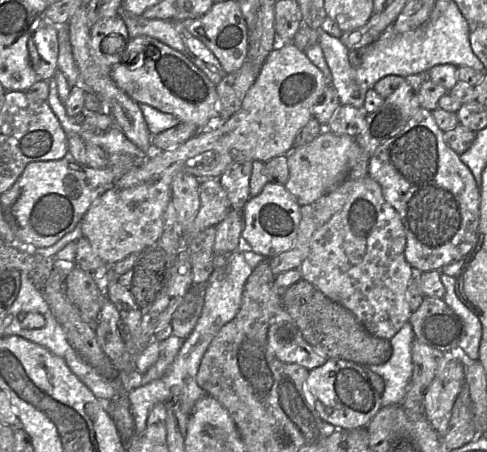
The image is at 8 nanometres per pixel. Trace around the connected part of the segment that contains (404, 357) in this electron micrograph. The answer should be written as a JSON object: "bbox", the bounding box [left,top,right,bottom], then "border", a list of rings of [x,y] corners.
{"bbox":[361,324,415,407],"border":[[[411,324],[404,326],[389,340],[392,355],[384,364],[361,365],[365,371],[373,371],[380,375],[385,382],[385,389],[381,393],[382,407],[401,404],[405,397],[413,373],[412,345],[415,335]]]}

